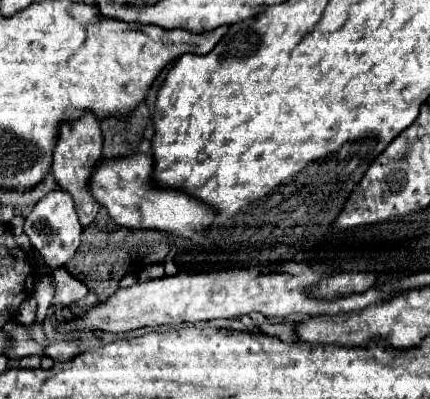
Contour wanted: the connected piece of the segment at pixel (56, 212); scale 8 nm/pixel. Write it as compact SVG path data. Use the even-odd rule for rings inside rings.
M61 189L47 193L31 209L31 213L25 219L23 229L25 229L27 237L31 239L31 245L39 251L45 265L49 265L51 269L63 267L75 255L75 251L79 249L79 243L81 243L81 233L83 233L83 227L77 219L75 207L73 207L73 197L67 191L61 191Z

